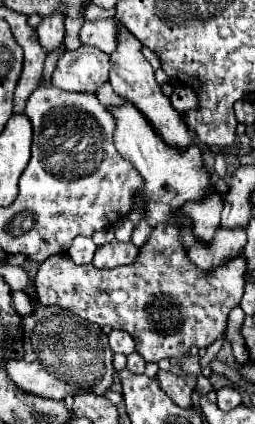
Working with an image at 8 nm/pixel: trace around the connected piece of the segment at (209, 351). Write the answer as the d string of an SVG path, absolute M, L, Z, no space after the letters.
M223 333L212 345L206 349L206 353L200 358L199 364L201 368L205 367L210 363L212 359L216 357L218 352L221 350L224 340L226 339L226 334Z

